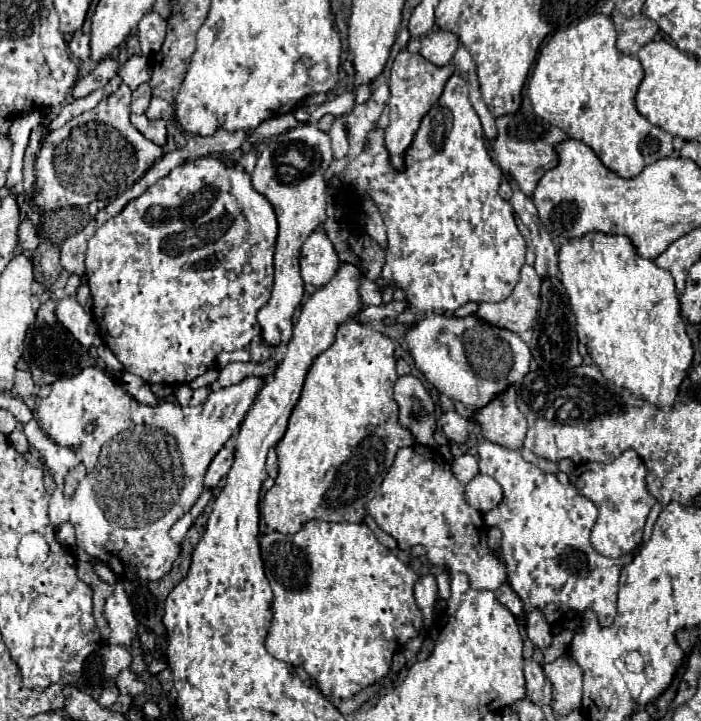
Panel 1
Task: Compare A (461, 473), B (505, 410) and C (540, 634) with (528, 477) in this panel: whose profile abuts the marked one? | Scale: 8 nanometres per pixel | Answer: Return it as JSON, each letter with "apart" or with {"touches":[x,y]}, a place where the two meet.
{"A":{"touches":[477,462]},"B":{"touches":[498,444]},"C":{"touches":[543,614]}}

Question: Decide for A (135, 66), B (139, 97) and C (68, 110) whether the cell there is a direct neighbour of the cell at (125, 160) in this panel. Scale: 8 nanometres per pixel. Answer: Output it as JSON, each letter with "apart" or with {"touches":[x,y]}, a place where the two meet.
{"A":{"touches":[127,86]},"B":{"touches":[130,102]},"C":{"touches":[86,111]}}

